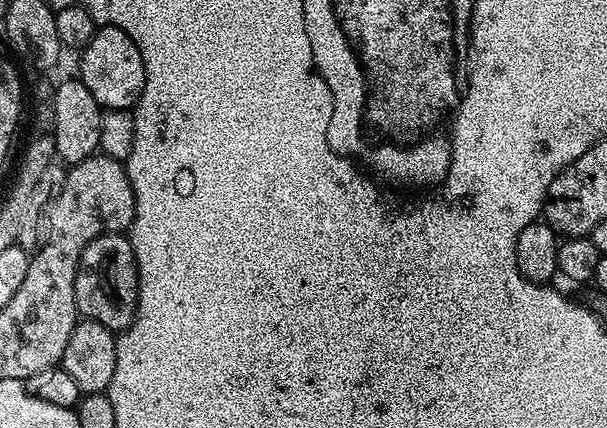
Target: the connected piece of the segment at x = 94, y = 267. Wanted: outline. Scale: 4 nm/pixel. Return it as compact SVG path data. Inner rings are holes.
M105 233L86 245L74 281L76 309L83 318L98 321L114 333L123 333L136 320L138 265L132 240L124 233Z

